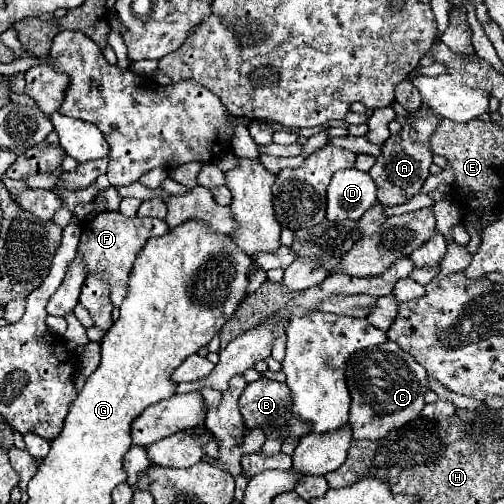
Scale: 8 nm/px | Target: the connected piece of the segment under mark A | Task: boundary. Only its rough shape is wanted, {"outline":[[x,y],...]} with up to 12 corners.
{"outline":[[421,106],[369,170],[383,206],[405,204],[429,176],[441,120]]}

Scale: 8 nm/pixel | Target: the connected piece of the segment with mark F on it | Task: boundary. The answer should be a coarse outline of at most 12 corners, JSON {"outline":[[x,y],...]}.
{"outline":[[101,212],[83,224],[87,272],[111,284],[119,308],[139,252],[165,236],[159,218]]}

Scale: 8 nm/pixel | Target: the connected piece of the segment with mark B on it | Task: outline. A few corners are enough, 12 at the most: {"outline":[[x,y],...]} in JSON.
{"outline":[[271,378],[247,384],[239,412],[247,428],[299,440],[307,424],[291,412],[289,388]]}

